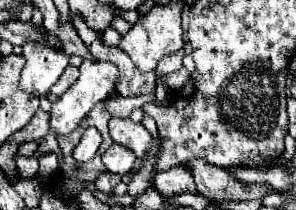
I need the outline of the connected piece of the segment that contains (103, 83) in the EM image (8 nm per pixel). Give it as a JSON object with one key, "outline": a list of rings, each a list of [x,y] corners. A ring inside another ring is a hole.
{"outline":[[[84,59],[82,65],[80,65],[80,77],[78,77],[78,81],[50,109],[50,127],[54,129],[54,133],[56,135],[68,135],[68,133],[72,133],[78,127],[78,123],[82,121],[82,117],[98,101],[106,101],[110,97],[110,93],[114,91],[116,79],[118,79],[118,67],[114,67],[114,63],[96,61],[96,59]]]}

